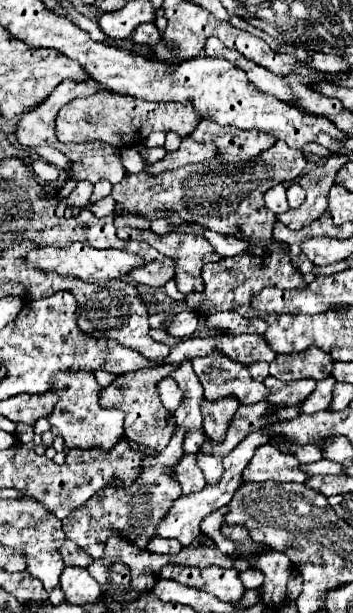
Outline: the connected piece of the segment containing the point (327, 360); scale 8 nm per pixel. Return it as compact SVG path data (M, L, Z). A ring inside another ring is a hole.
M307 347L299 353L277 355L275 361L269 365L269 375L281 381L295 381L295 379L325 379L331 375L333 359L317 347Z

